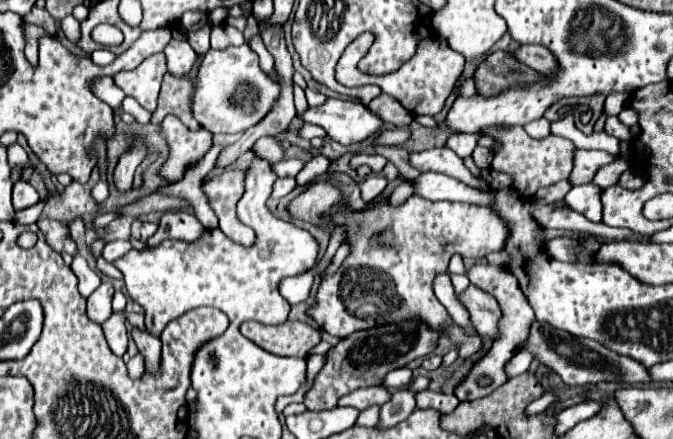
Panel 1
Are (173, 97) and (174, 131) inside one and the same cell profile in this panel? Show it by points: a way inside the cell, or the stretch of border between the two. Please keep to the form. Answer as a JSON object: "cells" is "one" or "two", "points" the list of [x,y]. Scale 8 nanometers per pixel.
{"cells":"two","points":[[160,125],[165,120],[165,117],[174,115],[190,130],[199,130],[201,128]]}

